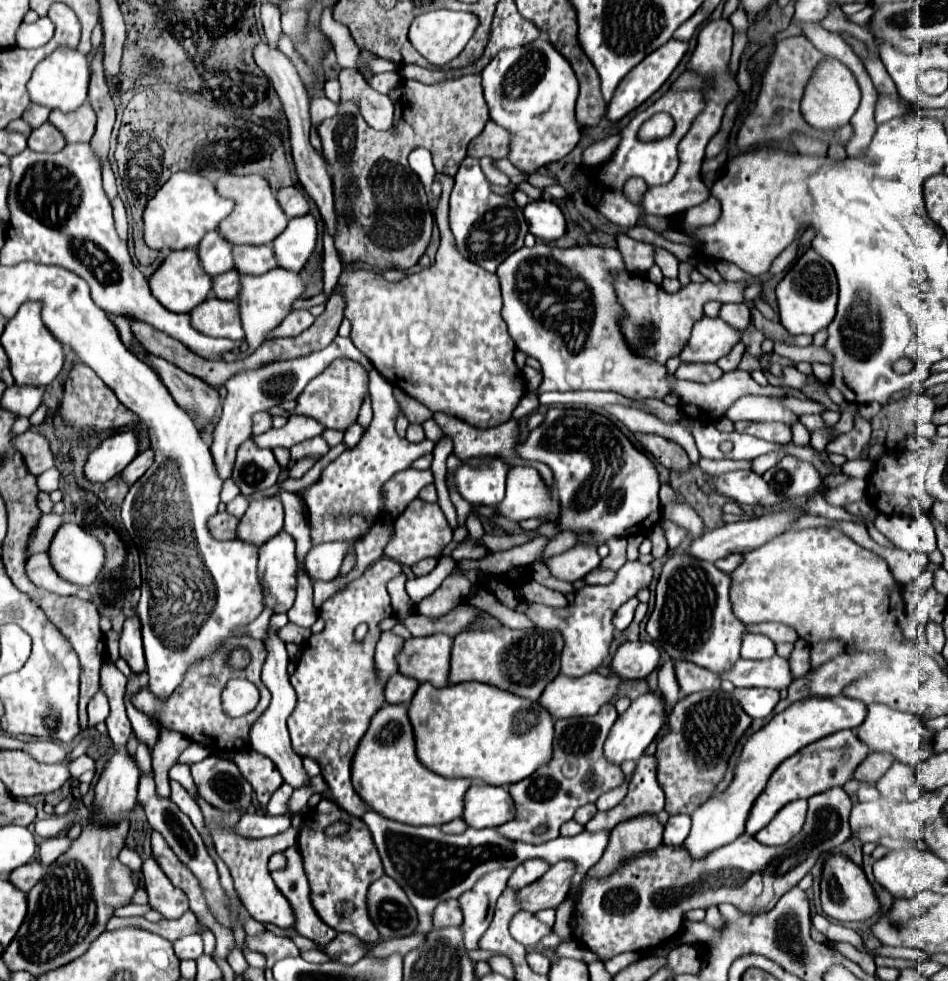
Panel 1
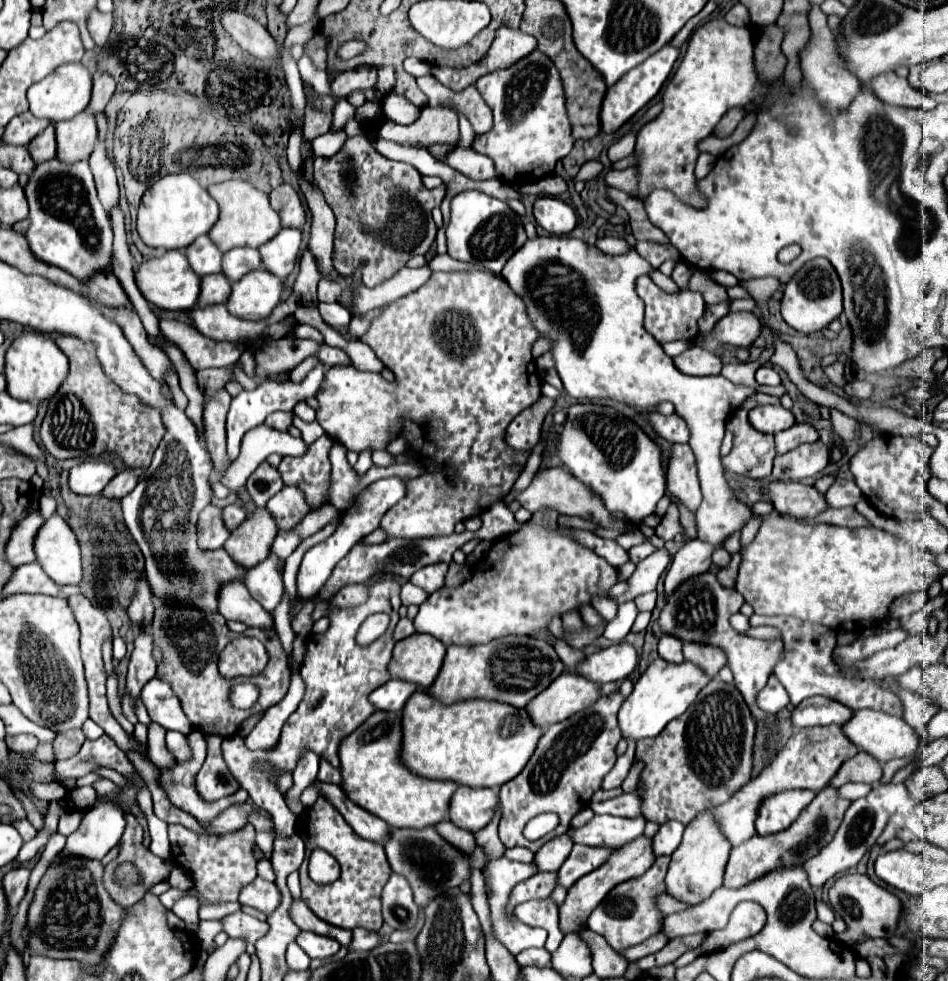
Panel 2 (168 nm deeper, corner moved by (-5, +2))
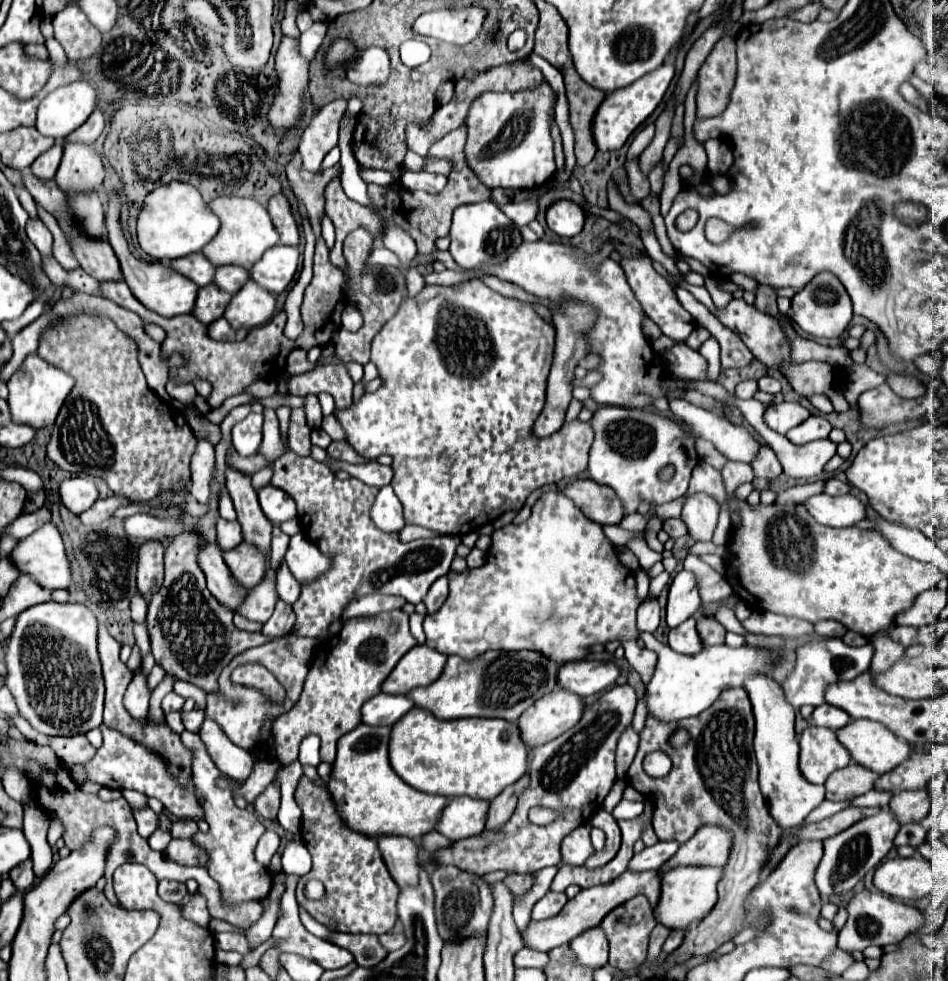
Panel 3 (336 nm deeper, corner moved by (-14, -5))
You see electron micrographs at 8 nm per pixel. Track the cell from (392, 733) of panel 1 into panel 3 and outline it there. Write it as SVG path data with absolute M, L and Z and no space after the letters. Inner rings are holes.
M360 723L338 741L338 755L328 779L328 791L336 811L348 829L368 837L404 835L418 839L432 831L438 815L446 805L446 797L428 795L406 785L388 763L390 727L370 727Z

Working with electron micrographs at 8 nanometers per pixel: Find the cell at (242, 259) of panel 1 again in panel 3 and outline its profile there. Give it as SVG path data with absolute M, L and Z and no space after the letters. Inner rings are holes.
M222 265L216 267L216 275L214 275L214 285L220 287L222 291L234 295L242 289L242 285L248 281L248 271L238 267L238 265Z

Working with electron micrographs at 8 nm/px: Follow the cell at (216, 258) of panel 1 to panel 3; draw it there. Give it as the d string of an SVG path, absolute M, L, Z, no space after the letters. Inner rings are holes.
M198 253L198 255L186 255L182 259L174 259L174 261L170 261L170 267L174 271L178 271L180 275L188 277L190 281L194 281L198 287L204 287L204 285L212 283L214 271L216 271L212 267L212 263L202 253Z

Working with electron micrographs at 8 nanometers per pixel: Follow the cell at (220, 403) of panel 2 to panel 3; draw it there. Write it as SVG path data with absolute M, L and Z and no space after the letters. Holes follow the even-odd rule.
M226 467L226 489L234 501L238 523L242 525L244 543L250 543L262 551L266 557L266 573L264 579L274 581L276 573L270 567L270 537L272 537L272 523L266 519L266 515L260 509L258 495L250 485L250 477L234 471L232 467Z

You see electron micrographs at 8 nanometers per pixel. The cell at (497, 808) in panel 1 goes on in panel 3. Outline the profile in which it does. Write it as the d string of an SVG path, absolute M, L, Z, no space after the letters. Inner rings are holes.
M454 797L448 801L444 807L436 831L450 841L466 839L472 835L480 835L486 823L486 813L488 813L486 801L480 799L470 799L470 797Z

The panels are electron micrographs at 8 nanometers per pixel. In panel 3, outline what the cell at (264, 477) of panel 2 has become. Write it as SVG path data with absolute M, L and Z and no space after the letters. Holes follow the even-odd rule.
M266 485L264 489L260 489L258 491L258 501L260 501L260 507L262 507L264 515L274 525L280 525L280 523L296 517L294 501L284 491L278 491L276 487Z

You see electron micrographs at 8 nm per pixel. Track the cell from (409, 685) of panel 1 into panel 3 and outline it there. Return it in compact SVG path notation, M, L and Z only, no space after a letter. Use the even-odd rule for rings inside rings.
M378 693L362 705L362 723L392 727L412 707L414 703L406 695Z

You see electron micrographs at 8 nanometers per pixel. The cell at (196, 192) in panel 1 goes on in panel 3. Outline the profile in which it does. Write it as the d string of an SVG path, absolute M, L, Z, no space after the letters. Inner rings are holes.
M170 181L154 189L144 199L144 205L136 221L136 235L142 251L158 261L172 261L202 251L202 247L208 241L212 241L218 229L220 221L216 215L212 215L200 191L190 183L180 183L180 181Z

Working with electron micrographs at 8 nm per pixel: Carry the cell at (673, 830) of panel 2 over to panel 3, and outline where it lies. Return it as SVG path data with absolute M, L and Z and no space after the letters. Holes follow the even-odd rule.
M658 841L652 847L644 847L644 851L634 853L634 857L628 863L628 871L656 871L660 869L676 851L678 843L674 841Z

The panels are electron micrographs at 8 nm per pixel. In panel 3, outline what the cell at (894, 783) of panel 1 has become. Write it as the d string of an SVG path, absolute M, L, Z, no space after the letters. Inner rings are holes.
M882 809L878 815L866 817L858 823L854 823L852 827L848 827L846 831L826 839L824 855L822 855L816 875L814 875L820 895L830 897L830 895L842 895L842 893L852 891L864 879L864 875L872 867L876 867L886 857L886 853L892 849L898 829L900 829L900 825L896 823L894 815L888 809Z

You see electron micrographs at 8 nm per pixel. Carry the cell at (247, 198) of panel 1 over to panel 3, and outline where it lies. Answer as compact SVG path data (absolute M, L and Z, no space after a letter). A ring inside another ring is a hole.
M216 197L208 203L210 211L220 219L220 231L218 235L202 249L206 259L214 267L218 265L240 265L244 269L250 269L266 249L274 247L278 243L278 233L272 225L272 219L264 205L260 205L254 199L248 197Z

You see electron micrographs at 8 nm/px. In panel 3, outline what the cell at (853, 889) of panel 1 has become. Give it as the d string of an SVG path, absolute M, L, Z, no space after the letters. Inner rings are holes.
M858 891L850 903L848 903L848 921L846 925L840 929L838 933L838 947L844 951L862 951L870 945L876 947L884 947L884 945L892 945L892 943L900 943L906 935L916 933L918 929L922 929L928 923L928 915L922 913L916 907L904 905L902 901L896 901L888 895L882 895L878 891Z

